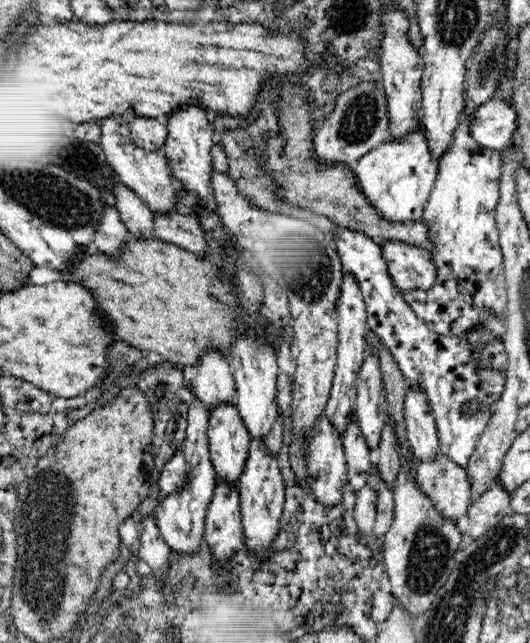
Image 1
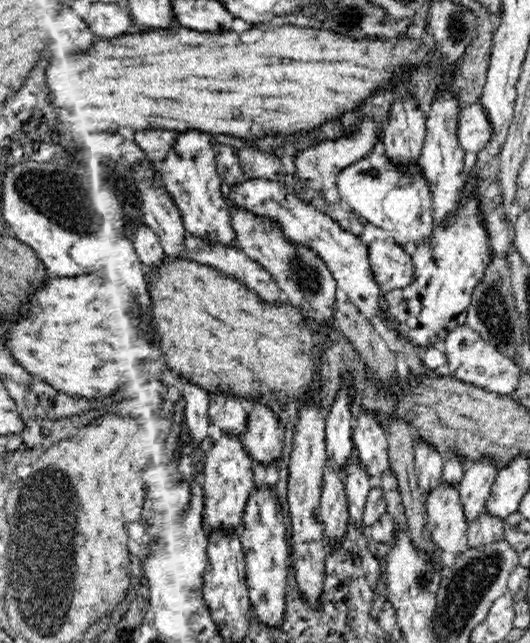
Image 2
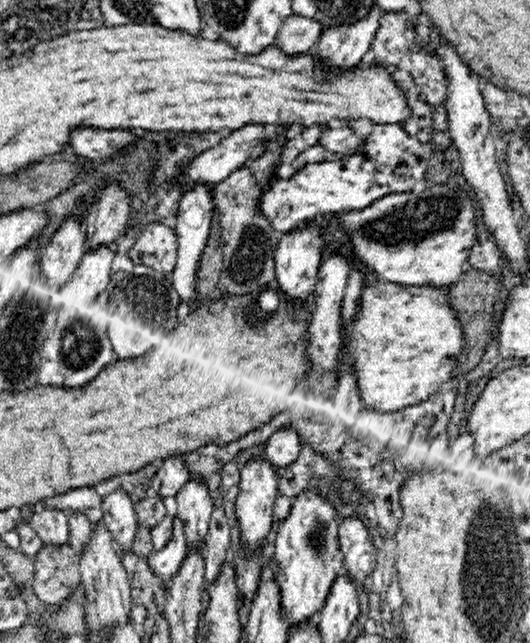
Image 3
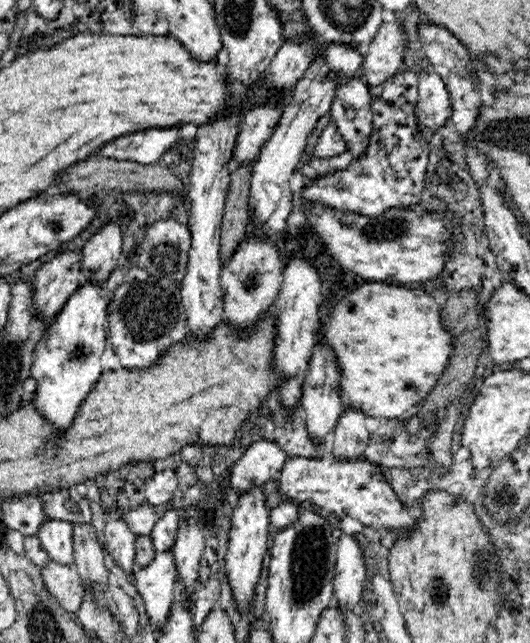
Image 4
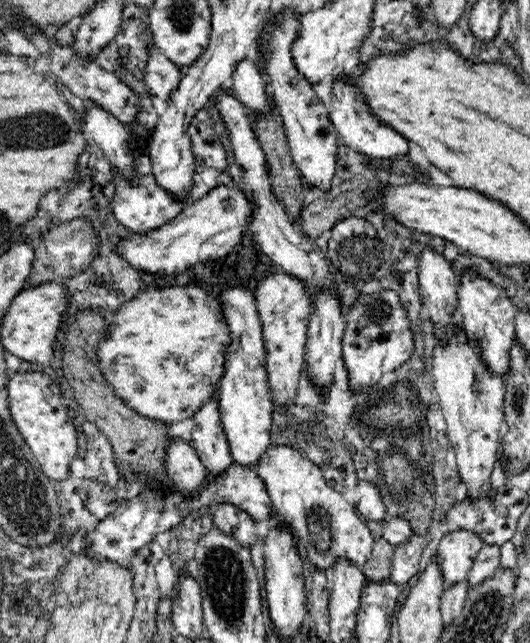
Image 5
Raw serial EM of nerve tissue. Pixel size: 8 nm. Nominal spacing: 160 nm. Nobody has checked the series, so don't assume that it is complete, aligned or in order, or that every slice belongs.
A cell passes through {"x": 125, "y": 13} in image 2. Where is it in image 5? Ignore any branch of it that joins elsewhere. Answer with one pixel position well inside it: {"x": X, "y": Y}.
{"x": 162, "y": 77}

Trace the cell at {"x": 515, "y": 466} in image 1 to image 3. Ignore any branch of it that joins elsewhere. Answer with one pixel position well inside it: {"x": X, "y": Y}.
{"x": 52, "y": 524}

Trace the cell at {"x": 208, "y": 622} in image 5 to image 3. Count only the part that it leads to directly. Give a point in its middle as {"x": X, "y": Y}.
{"x": 308, "y": 557}

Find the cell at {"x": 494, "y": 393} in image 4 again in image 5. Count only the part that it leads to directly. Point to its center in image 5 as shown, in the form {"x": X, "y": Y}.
{"x": 33, "y": 398}

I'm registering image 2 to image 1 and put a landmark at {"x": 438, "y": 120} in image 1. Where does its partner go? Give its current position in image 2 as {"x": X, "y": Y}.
{"x": 439, "y": 125}

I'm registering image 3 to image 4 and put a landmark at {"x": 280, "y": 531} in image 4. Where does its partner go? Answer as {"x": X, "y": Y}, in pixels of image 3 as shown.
{"x": 285, "y": 533}

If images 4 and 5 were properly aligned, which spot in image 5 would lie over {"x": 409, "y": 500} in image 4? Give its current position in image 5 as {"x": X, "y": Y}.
{"x": 120, "y": 500}

